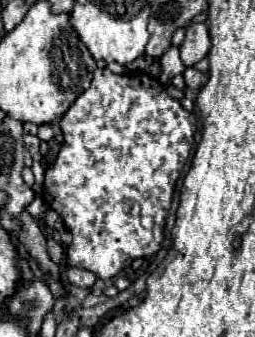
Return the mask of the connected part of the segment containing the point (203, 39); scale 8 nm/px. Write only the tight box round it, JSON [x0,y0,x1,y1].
[181,23,211,67]

